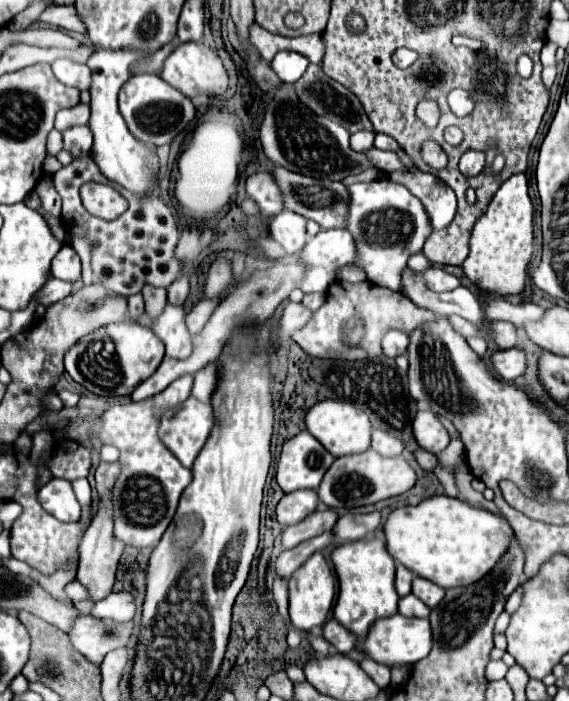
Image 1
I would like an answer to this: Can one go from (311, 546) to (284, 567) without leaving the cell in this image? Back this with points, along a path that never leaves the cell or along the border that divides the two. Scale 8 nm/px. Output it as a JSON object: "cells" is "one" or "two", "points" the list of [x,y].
{"cells":"one","points":[[297,560]]}

